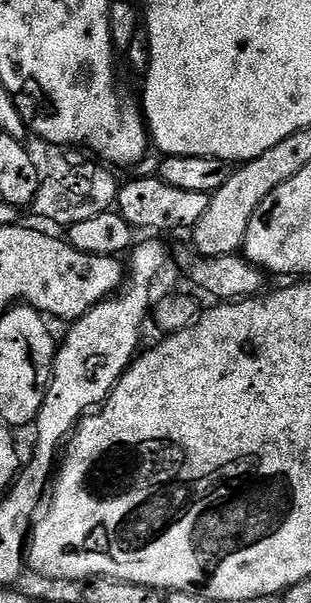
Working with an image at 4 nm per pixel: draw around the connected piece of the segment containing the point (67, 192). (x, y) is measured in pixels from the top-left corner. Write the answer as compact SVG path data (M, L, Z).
M37 137L31 138L27 142L29 157L32 163L36 165L39 171L39 182L37 197L34 198L32 211L56 225L62 226L62 229L68 229L76 225L76 221L86 221L91 217L96 217L98 213L111 210L118 200L119 180L108 171L107 166L100 164L97 160L88 161L79 150L67 151L67 148L56 146L50 142Z

